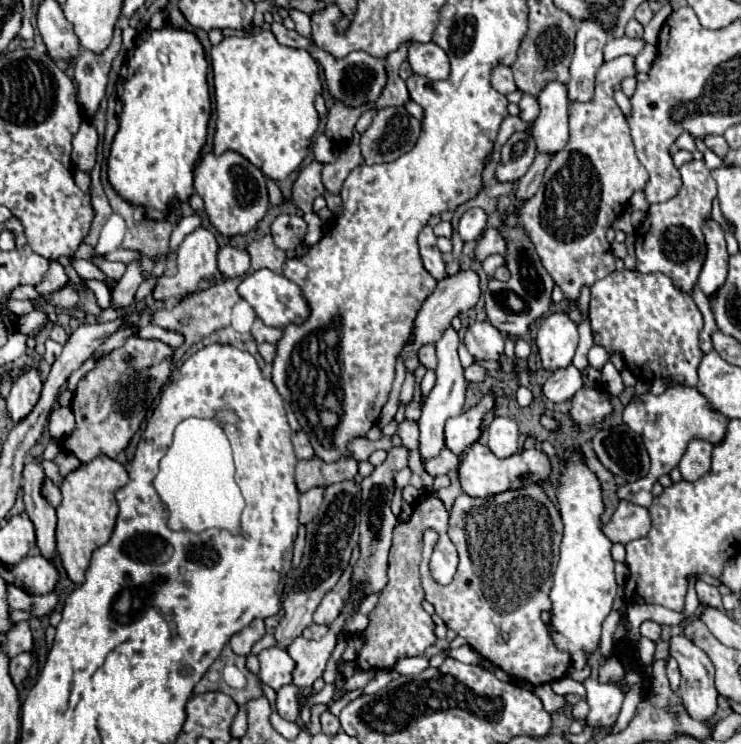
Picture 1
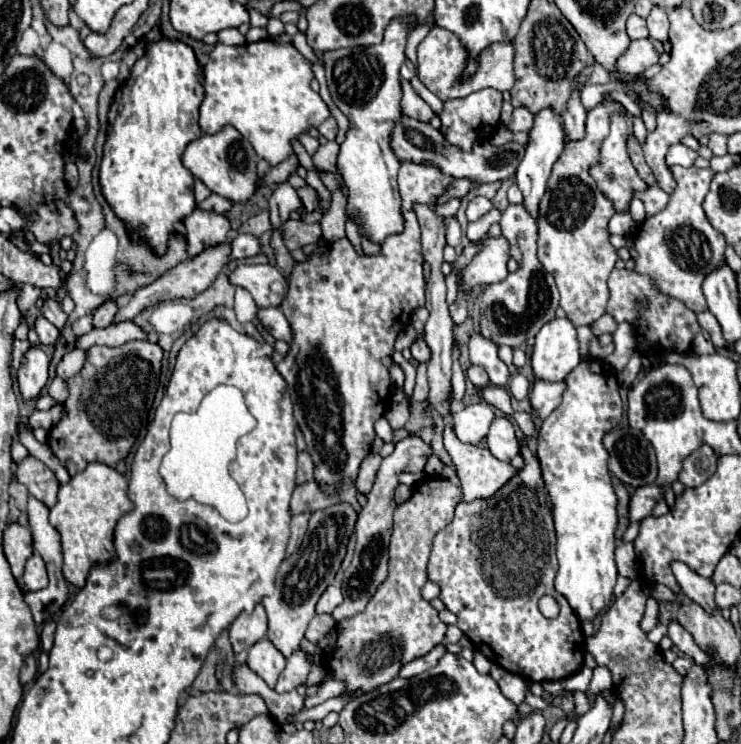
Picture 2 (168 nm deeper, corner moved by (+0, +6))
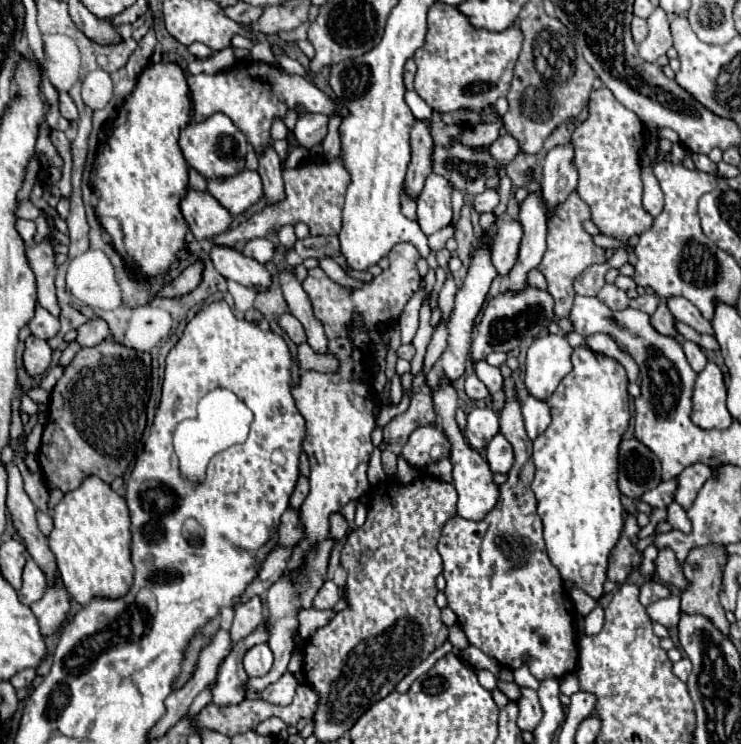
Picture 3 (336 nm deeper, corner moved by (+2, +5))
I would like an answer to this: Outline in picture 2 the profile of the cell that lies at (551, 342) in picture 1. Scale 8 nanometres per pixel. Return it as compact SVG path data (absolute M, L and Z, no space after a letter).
M568 318L546 322L532 350L534 374L542 380L564 380L580 364L576 328Z

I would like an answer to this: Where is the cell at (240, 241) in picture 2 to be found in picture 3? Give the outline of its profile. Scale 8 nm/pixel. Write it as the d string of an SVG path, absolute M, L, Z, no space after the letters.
M252 239L250 243L246 243L242 253L248 257L254 257L262 265L266 265L266 263L272 263L272 259L276 255L276 247L278 247L278 243L274 239Z

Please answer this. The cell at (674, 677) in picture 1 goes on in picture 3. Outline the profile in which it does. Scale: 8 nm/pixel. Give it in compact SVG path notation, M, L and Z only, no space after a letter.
M682 657L678 663L674 663L674 669L672 669L672 673L674 673L680 681L686 681L688 675L690 675L690 671L692 671L692 663L690 663L686 657Z

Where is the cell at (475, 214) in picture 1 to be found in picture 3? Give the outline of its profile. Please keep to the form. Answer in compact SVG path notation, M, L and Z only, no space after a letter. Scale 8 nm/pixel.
M486 189L484 193L476 195L474 197L474 209L478 213L486 213L486 211L494 211L494 207L498 205L500 197L498 197L498 191L496 189Z

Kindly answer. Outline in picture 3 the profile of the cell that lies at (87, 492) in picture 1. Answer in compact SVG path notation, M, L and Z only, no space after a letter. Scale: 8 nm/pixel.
M98 477L86 479L78 489L64 495L52 511L54 529L48 535L50 549L56 555L62 583L72 599L86 607L92 599L120 599L134 579L130 561L130 515L126 501Z

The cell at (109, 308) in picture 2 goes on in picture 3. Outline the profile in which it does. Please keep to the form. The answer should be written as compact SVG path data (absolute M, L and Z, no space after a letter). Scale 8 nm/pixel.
M92 319L88 323L84 323L82 327L76 329L76 343L80 347L94 347L98 343L102 343L104 339L108 339L110 335L110 329L106 325L106 321L102 319Z

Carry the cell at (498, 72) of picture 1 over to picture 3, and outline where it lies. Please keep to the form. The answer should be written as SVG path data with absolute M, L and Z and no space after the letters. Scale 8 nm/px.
M438 1L428 11L426 41L414 53L418 65L414 89L438 113L460 109L482 113L486 107L496 105L500 97L506 97L520 49L520 27L512 25L500 33L476 29L460 9Z

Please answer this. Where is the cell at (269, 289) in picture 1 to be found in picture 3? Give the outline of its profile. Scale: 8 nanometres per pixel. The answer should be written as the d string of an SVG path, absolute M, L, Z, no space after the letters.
M212 243L210 247L210 259L216 267L216 271L226 277L232 279L240 285L252 287L256 291L264 291L270 287L270 271L260 265L256 259L242 255L240 251L232 249L232 247L224 247L224 245L216 245Z

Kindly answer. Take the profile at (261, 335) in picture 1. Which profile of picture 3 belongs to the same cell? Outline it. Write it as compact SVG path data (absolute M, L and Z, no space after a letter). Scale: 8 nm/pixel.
M286 313L286 315L282 315L280 317L280 325L286 329L286 333L288 333L288 337L294 341L294 343L304 343L306 341L306 335L304 335L304 327L302 327L302 323L294 317L294 315L290 315L290 313Z

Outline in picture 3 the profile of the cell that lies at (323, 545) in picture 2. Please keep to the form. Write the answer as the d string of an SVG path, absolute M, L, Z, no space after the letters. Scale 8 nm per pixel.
M326 539L322 543L318 543L308 555L306 555L306 561L302 565L302 569L294 571L294 573L286 573L278 583L274 583L270 589L268 589L268 595L266 595L266 601L264 601L264 607L266 607L266 619L270 623L270 639L268 639L268 645L274 653L274 665L272 669L266 673L266 677L248 677L246 681L246 699L260 699L260 693L274 681L278 681L284 673L286 673L286 665L290 661L290 655L292 655L292 649L294 649L294 641L292 641L292 635L296 633L298 629L298 611L300 609L310 609L312 607L312 599L314 595L318 593L318 589L322 587L324 583L324 577L326 577L326 569L328 569L328 557L330 557L330 549L332 549L334 541L332 539Z

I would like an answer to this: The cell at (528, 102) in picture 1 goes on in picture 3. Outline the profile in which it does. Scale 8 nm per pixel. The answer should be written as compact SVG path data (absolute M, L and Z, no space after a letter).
M508 133L506 135L502 135L502 137L498 137L492 145L490 145L490 155L492 155L492 159L496 161L496 167L498 167L498 175L500 177L504 177L506 173L506 165L518 155L518 151L520 151L520 147L518 147L518 141L514 139L514 137L510 137Z

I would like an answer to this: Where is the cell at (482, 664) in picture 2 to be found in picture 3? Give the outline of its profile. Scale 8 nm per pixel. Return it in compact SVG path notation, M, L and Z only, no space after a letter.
M482 669L482 671L478 671L478 681L480 681L480 685L482 685L484 689L492 691L492 689L496 689L496 681L498 681L498 679L496 679L494 673Z

